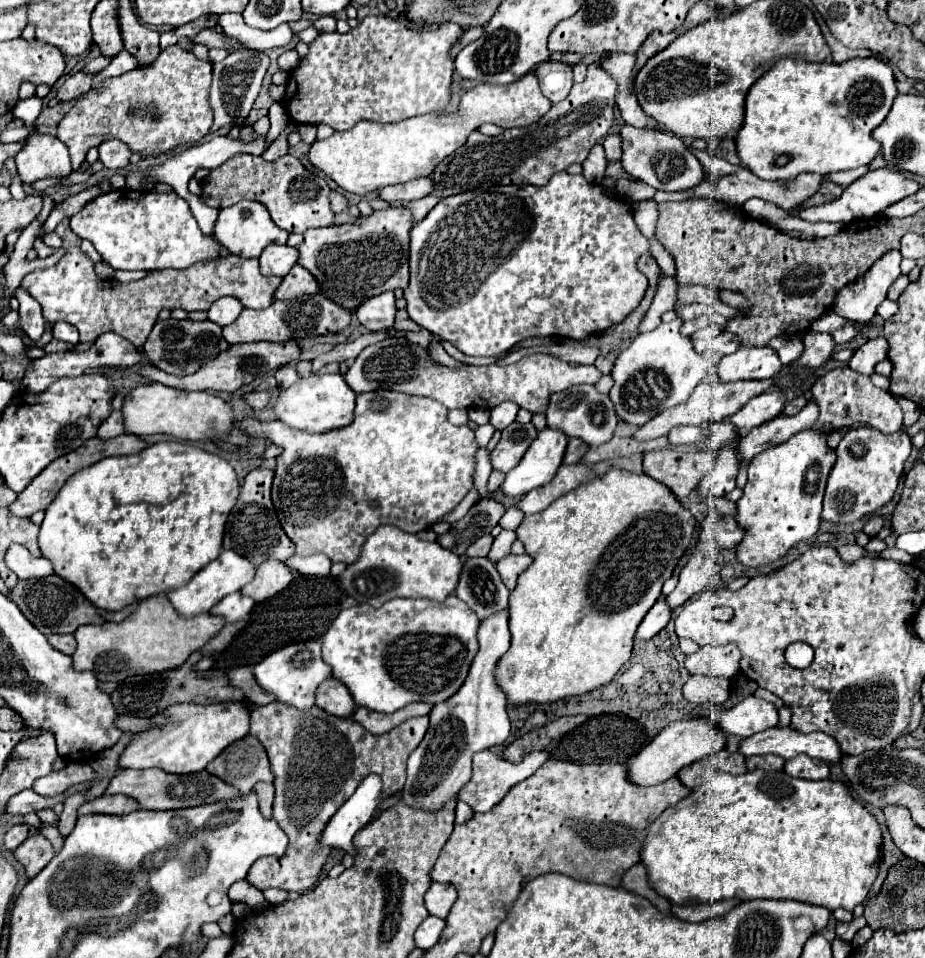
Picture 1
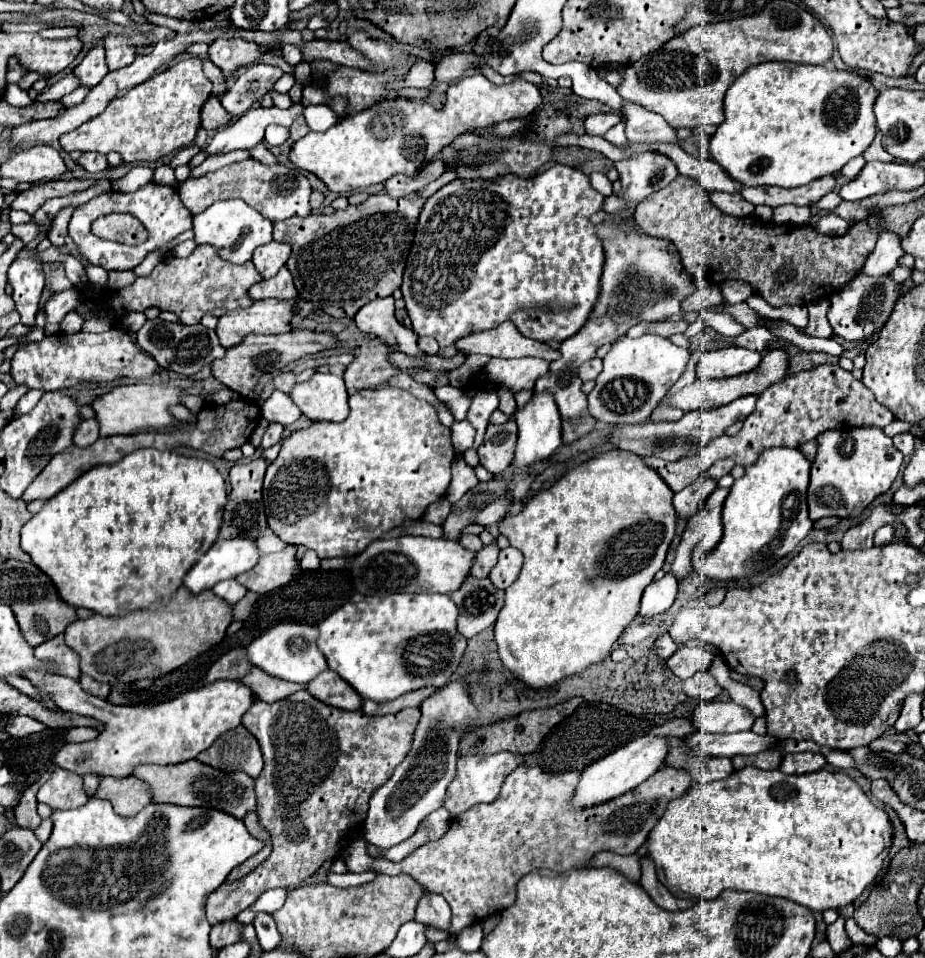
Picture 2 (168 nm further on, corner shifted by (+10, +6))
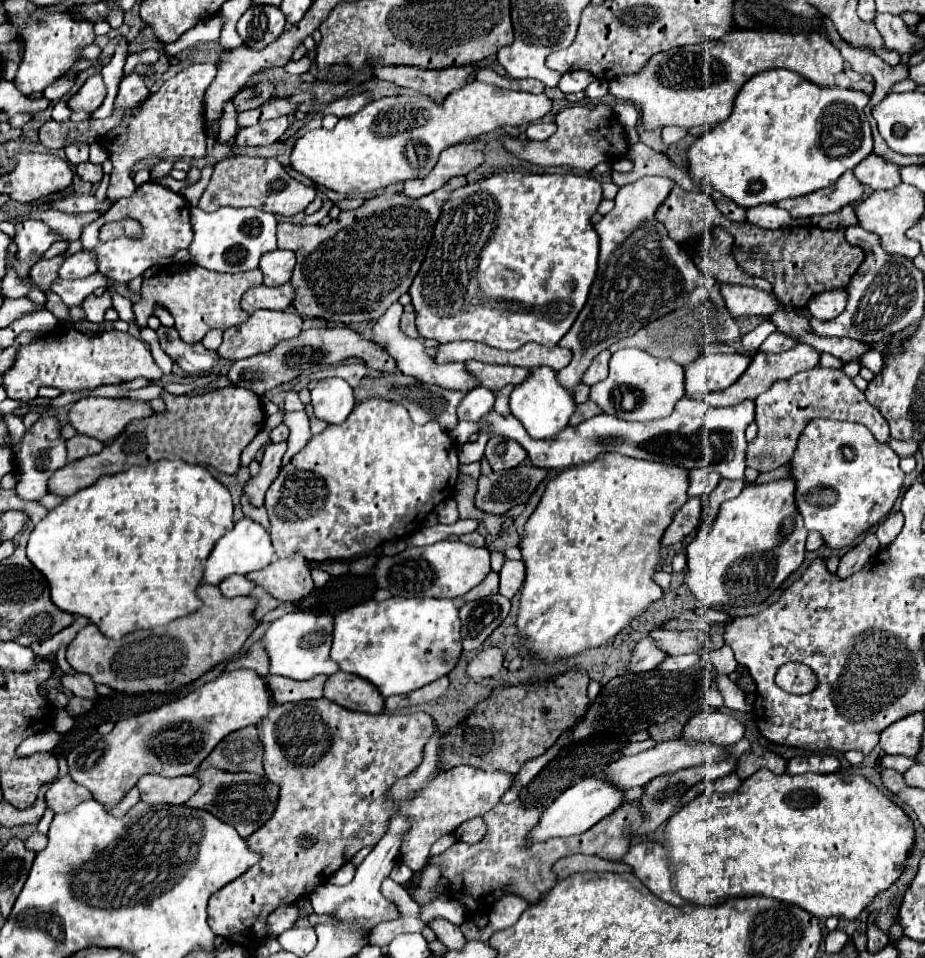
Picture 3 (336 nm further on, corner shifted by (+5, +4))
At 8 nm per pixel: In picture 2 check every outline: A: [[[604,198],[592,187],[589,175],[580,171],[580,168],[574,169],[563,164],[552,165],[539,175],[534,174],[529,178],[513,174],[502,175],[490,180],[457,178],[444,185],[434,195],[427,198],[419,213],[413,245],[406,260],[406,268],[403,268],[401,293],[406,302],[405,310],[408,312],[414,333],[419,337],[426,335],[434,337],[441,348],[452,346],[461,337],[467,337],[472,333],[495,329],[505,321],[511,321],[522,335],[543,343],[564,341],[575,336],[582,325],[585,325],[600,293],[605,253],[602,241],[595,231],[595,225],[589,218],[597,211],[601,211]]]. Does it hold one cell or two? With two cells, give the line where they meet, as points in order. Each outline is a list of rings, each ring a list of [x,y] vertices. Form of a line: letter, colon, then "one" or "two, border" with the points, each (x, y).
A: one

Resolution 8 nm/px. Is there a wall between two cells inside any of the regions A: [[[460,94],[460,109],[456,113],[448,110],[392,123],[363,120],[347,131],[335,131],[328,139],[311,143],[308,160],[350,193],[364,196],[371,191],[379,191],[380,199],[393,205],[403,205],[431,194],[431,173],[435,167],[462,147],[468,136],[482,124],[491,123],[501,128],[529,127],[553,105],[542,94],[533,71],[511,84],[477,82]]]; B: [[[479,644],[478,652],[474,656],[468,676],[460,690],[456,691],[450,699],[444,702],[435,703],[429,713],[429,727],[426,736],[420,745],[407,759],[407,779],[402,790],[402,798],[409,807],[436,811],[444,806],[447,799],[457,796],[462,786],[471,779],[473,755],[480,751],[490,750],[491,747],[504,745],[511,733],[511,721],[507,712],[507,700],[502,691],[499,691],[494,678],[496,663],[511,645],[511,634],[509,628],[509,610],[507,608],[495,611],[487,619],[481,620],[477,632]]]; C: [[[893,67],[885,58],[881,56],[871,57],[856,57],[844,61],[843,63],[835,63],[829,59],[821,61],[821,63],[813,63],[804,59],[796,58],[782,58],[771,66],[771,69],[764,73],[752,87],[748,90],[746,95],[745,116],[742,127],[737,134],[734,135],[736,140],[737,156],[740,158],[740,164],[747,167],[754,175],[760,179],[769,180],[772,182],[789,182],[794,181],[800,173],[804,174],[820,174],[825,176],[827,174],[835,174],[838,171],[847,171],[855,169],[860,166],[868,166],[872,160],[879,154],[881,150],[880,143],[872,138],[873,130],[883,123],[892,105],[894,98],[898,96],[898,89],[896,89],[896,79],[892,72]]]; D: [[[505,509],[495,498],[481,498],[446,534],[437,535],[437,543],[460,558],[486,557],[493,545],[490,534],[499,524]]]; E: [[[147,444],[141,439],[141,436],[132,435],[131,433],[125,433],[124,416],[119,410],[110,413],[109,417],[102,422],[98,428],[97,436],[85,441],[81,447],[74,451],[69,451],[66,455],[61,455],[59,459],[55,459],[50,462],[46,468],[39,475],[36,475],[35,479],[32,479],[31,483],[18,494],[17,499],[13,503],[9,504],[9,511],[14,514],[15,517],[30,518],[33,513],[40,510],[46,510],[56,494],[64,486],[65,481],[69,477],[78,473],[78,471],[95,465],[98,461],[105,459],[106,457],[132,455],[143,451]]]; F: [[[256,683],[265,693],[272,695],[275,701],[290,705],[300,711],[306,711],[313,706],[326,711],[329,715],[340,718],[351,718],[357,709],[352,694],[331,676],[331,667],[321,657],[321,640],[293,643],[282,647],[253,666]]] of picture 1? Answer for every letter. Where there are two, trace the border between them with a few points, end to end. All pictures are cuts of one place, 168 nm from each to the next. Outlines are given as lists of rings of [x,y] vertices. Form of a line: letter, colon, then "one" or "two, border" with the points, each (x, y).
A: two, border (430, 176), (408, 180), (403, 183), (388, 184), (378, 190)
B: one
C: one
D: two, border (489, 534), (479, 536), (465, 550), (465, 555)
E: two, border (124, 433), (107, 439), (96, 436)
F: two, border (331, 676), (328, 676), (315, 689), (314, 705)

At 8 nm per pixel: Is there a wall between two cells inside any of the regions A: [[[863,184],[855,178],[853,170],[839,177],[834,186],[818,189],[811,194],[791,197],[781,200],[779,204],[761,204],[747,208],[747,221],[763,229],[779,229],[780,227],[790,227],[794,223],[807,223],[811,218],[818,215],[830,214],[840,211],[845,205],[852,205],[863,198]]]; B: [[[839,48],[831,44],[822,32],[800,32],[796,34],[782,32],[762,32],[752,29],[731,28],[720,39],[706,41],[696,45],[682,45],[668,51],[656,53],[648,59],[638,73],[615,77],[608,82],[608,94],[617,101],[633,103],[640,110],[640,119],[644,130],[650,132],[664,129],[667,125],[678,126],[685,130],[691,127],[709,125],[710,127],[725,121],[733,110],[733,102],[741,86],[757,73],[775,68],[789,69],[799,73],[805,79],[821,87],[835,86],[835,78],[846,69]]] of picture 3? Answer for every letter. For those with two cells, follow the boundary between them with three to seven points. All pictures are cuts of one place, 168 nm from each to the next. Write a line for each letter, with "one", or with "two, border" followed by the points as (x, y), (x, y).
A: two, border (778, 205), (788, 210), (796, 221)
B: one

